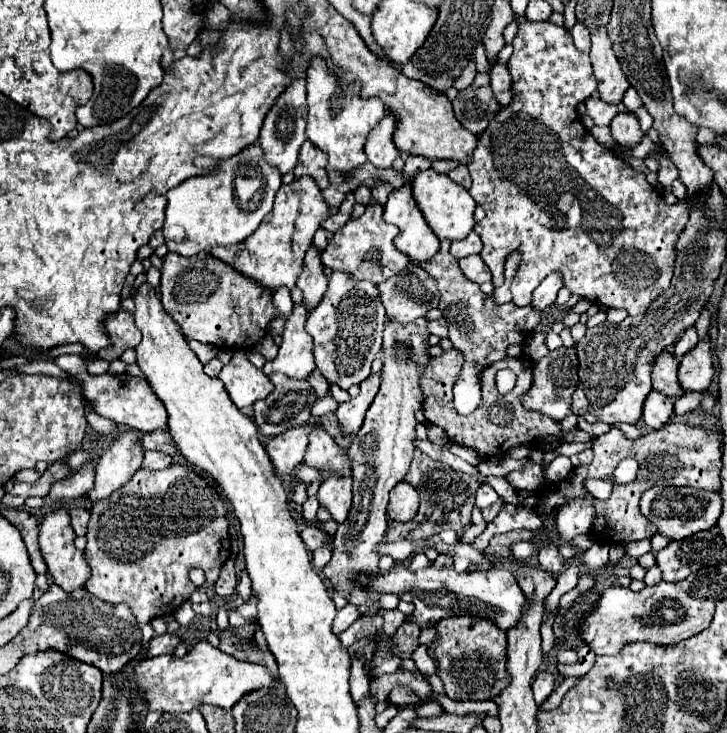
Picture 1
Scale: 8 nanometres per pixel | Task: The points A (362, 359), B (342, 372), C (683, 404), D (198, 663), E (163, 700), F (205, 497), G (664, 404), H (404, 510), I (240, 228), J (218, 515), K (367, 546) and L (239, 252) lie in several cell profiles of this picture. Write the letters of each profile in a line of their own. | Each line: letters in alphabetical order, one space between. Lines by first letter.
A B
C
D E
F J
G
H
I
K
L

